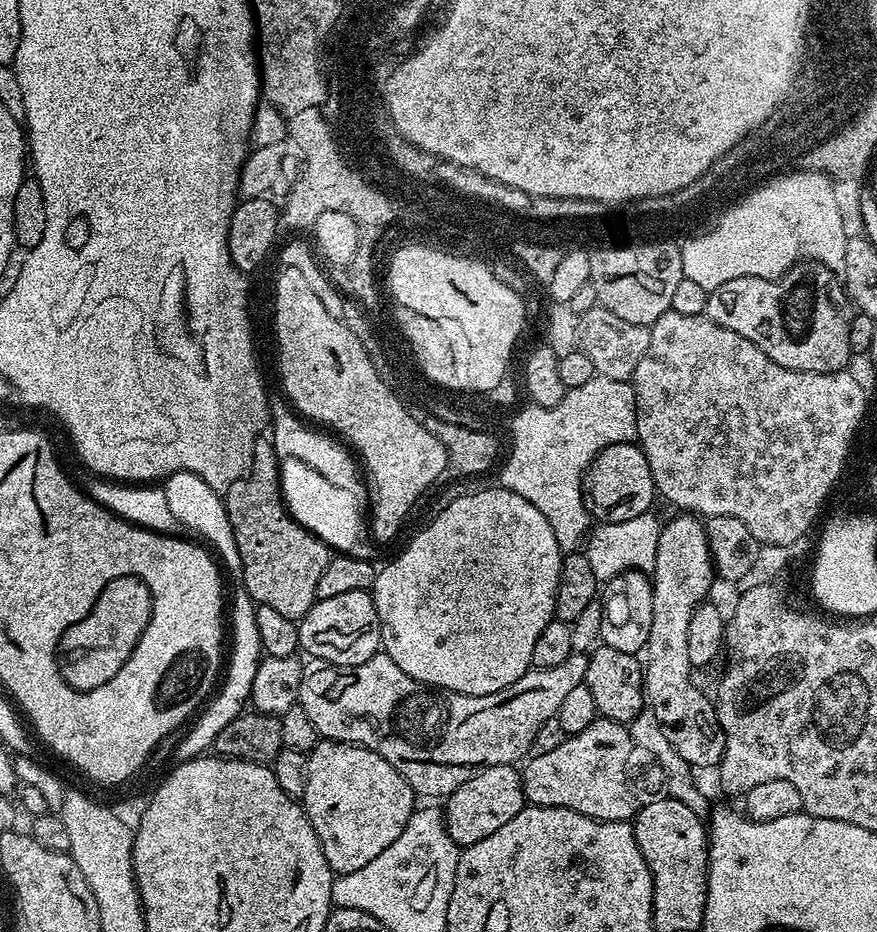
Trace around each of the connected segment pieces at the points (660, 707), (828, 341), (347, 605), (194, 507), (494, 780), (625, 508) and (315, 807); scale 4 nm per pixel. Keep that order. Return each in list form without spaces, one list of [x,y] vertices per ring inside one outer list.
[[[676,514],[669,524],[665,523],[660,529],[658,538],[658,554],[650,573],[652,593],[654,594],[654,618],[650,626],[650,638],[646,655],[648,661],[643,661],[644,669],[644,698],[647,711],[658,718],[662,734],[670,741],[670,746],[684,759],[684,763],[696,768],[715,769],[724,757],[724,731],[716,717],[716,706],[711,699],[708,700],[696,689],[692,681],[694,665],[690,662],[690,653],[686,642],[686,633],[690,630],[690,618],[700,604],[709,599],[708,591],[714,581],[714,565],[710,546],[706,538],[704,520],[696,514]]]
[[[805,260],[785,272],[778,280],[766,278],[734,278],[730,282],[722,282],[708,294],[707,315],[718,326],[726,330],[734,330],[734,334],[742,334],[742,338],[750,338],[762,354],[774,358],[778,366],[786,366],[799,372],[838,372],[845,367],[848,356],[853,355],[850,346],[850,322],[853,313],[850,309],[848,293],[844,290],[841,277],[831,268],[818,263],[817,260]]]
[[[350,590],[334,598],[322,598],[298,621],[300,648],[313,656],[313,661],[336,664],[339,668],[353,668],[381,651],[378,610],[371,591]]]
[[[178,471],[165,477],[162,487],[166,494],[166,502],[169,503],[169,509],[173,512],[174,518],[177,518],[183,529],[187,528],[202,536],[220,557],[220,562],[225,572],[236,580],[243,579],[242,576],[242,558],[238,550],[236,541],[234,541],[233,527],[230,526],[229,516],[226,514],[223,497],[217,489],[203,482],[196,474],[190,474],[189,471]]]
[[[511,764],[490,766],[473,771],[472,776],[461,779],[458,790],[454,790],[446,797],[443,805],[444,825],[454,838],[454,842],[467,846],[486,838],[486,834],[494,834],[494,830],[506,826],[514,814],[518,814],[526,806],[524,798],[524,782],[521,773]]]
[[[636,442],[611,444],[603,448],[584,473],[582,487],[591,519],[602,524],[638,518],[638,514],[653,507],[652,499],[658,496],[656,483],[650,474],[650,462],[646,462],[644,449]]]
[[[321,739],[307,753],[308,765],[306,766],[306,786],[302,797],[302,807],[308,813],[308,820],[320,839],[322,850],[326,854],[326,862],[332,867],[333,873],[343,874],[362,870],[366,862],[378,858],[412,817],[418,804],[417,793],[408,785],[408,780],[386,762],[376,752],[363,748],[361,744],[343,744],[337,740]]]

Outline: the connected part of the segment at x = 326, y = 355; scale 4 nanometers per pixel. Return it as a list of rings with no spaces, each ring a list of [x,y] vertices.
[[[281,267],[279,271],[280,273],[276,276],[276,344],[280,347],[280,380],[284,383],[284,392],[289,396],[287,399],[290,401],[291,407],[295,409],[301,417],[307,418],[317,425],[327,426],[358,457],[359,463],[362,465],[362,475],[368,485],[367,503],[369,505],[372,504],[372,518],[370,514],[371,537],[376,542],[392,540],[399,534],[400,527],[403,526],[404,519],[408,516],[408,511],[416,504],[416,499],[418,499],[439,476],[441,478],[445,475],[447,452],[441,452],[443,444],[437,441],[434,434],[424,432],[423,428],[417,427],[412,420],[408,419],[407,412],[404,412],[404,410],[400,408],[400,404],[392,399],[387,388],[384,388],[384,384],[382,384],[380,380],[377,380],[376,374],[372,370],[372,365],[368,364],[368,360],[363,358],[363,352],[360,351],[362,342],[359,341],[355,333],[348,329],[347,325],[344,324],[344,321],[341,320],[341,317],[337,315],[335,311],[332,313],[331,310],[324,305],[323,298],[316,293],[315,286],[317,285],[309,279],[308,274],[303,273],[300,269],[290,269],[287,267]]]

